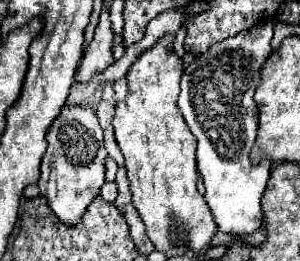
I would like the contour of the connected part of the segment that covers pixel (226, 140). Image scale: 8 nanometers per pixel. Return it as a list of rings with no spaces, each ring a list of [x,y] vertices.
[[[277,18],[269,22],[261,22],[253,26],[247,32],[241,32],[237,36],[225,38],[217,44],[213,44],[201,58],[195,58],[183,72],[181,78],[181,94],[179,94],[179,110],[191,128],[191,132],[197,138],[197,170],[205,182],[205,202],[213,212],[215,224],[219,232],[231,232],[231,234],[253,234],[263,226],[263,210],[261,210],[261,198],[265,192],[265,184],[269,180],[269,162],[261,162],[259,166],[253,166],[249,162],[249,152],[257,136],[257,106],[253,102],[253,92],[257,86],[257,74],[263,62],[267,60],[271,52],[271,38],[275,30]]]

